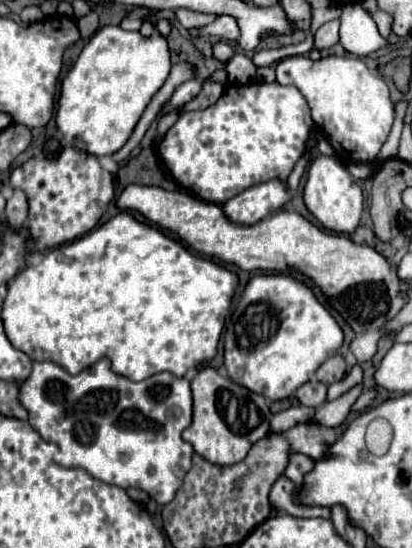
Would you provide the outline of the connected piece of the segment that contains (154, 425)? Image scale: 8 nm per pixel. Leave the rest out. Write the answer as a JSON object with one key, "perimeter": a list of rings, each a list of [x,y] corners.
{"perimeter":[[[107,357],[77,375],[69,375],[53,361],[35,361],[31,375],[19,387],[19,403],[27,409],[29,425],[41,435],[41,439],[57,445],[57,465],[81,467],[91,477],[123,489],[143,489],[157,505],[167,505],[167,501],[175,497],[185,473],[191,469],[193,447],[181,439],[181,433],[189,427],[193,413],[191,387],[187,379],[179,379],[171,373],[157,373],[135,383],[113,373]]]}

